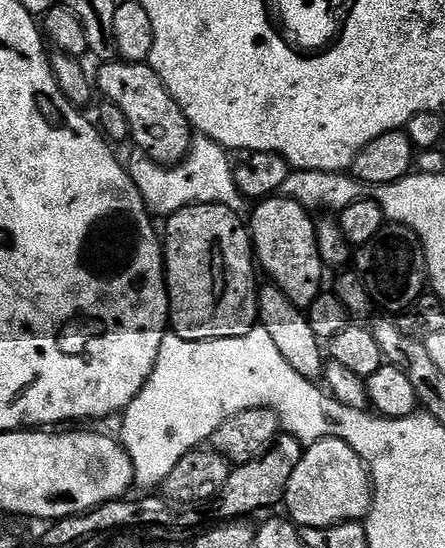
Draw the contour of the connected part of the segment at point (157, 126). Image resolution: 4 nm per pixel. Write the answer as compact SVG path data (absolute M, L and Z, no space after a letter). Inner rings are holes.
M120 59L102 64L100 68L95 73L96 88L104 100L115 103L115 107L127 115L127 123L131 123L132 144L137 144L140 152L158 164L179 164L193 146L195 130L183 115L179 103L171 99L157 72L148 63Z

